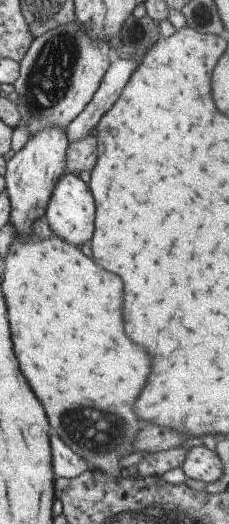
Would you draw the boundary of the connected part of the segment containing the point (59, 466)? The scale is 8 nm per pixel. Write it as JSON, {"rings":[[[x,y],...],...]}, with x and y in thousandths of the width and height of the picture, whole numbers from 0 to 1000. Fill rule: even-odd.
{"rings":[[[214,830],[214,853],[223,863],[223,891],[231,908],[323,912],[376,897],[393,897],[371,878],[323,866],[266,840],[258,832]]]}

